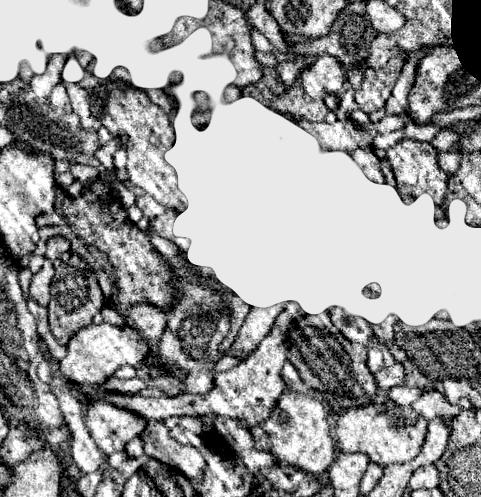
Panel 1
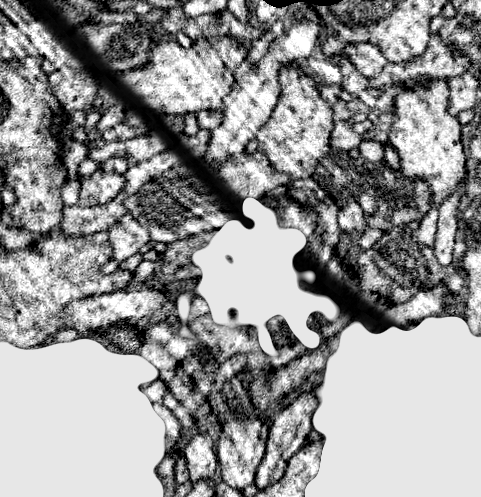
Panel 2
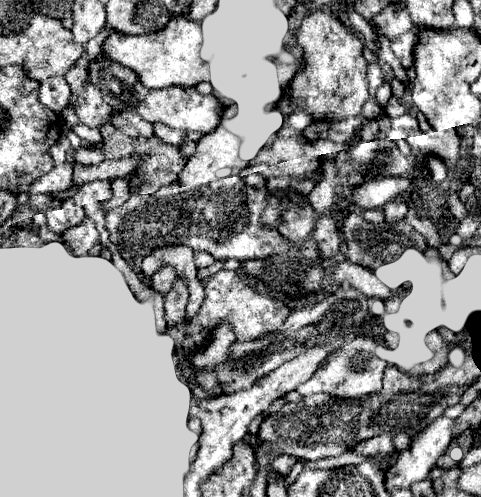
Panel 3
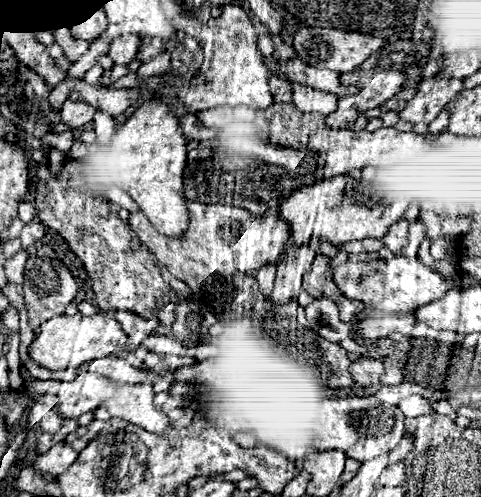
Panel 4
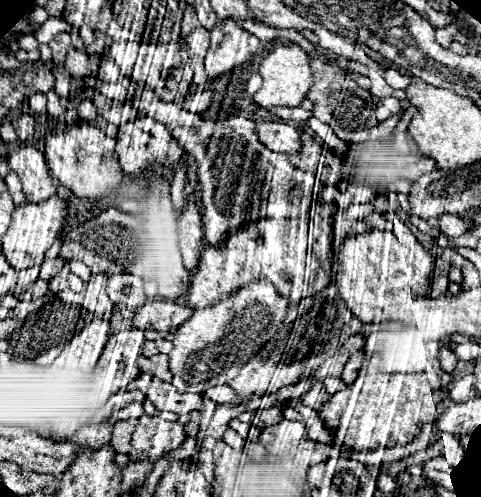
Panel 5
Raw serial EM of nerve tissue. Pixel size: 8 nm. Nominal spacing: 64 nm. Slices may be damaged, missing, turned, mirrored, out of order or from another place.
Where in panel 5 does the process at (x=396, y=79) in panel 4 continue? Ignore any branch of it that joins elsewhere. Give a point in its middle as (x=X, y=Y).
(x=276, y=439)

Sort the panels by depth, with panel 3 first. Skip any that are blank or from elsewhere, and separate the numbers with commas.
3, 2, 5, 1, 4

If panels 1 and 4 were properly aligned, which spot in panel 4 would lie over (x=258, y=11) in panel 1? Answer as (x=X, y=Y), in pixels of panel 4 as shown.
(x=281, y=43)

